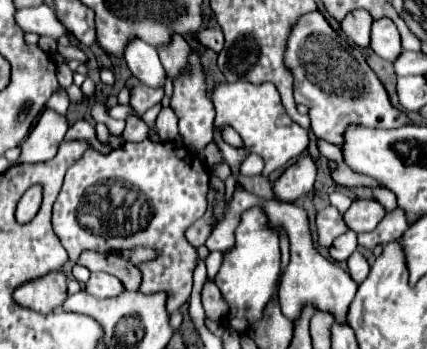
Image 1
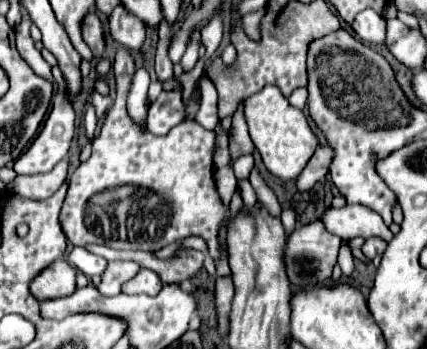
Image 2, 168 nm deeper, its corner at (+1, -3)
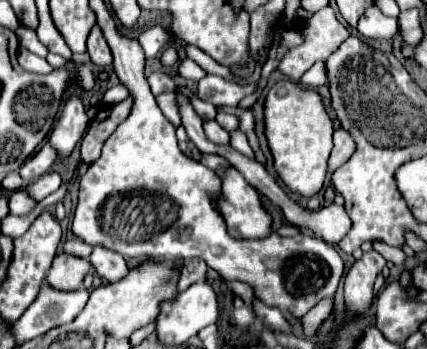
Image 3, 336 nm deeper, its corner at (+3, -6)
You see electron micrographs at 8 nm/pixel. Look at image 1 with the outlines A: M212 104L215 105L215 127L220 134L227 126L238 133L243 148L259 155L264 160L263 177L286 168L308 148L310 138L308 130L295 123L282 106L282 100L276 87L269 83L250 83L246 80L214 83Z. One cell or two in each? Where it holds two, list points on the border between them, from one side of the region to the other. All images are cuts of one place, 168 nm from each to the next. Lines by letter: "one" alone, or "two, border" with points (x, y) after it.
A: one

